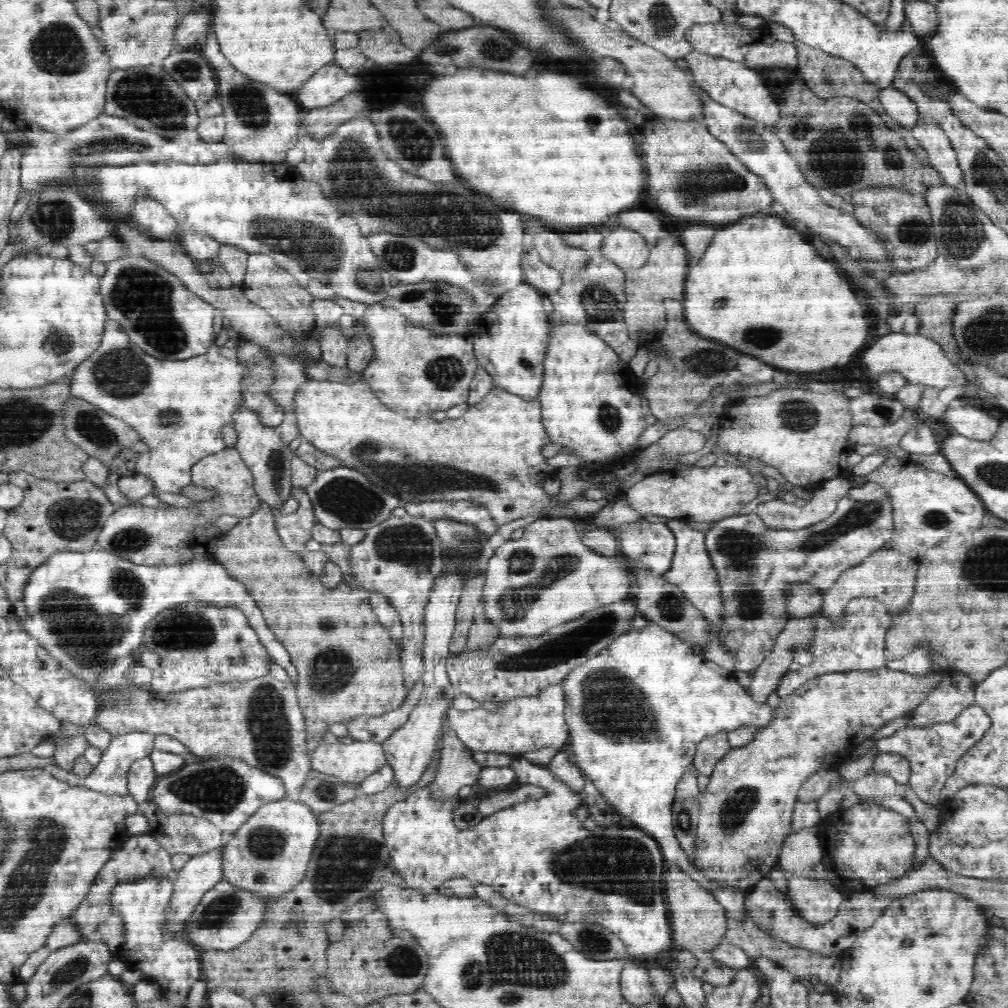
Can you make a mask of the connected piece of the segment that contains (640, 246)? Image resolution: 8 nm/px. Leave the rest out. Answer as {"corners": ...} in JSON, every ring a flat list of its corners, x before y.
{"corners":[[628,227,616,228,610,236,606,236,600,250,625,270,644,265,652,252,652,246,644,235]]}

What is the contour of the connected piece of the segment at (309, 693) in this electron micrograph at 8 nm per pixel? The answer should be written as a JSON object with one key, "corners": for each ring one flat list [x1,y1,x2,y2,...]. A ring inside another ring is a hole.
{"corners":[[264,503,260,510,246,518,238,519,230,530,220,534,215,541,214,557,226,567,226,572,242,584,247,595,262,612,274,636,290,653,292,663,300,672,296,686,298,702,306,717,308,753,316,746,326,731,326,726,359,714,375,714,398,710,407,701,409,690,404,684,402,666,398,660,399,645,390,642,390,635,378,622,369,604,366,589,349,586,342,581,336,588,328,589,319,577,311,574,302,558,303,552,292,551,280,540,273,523,273,511]]}

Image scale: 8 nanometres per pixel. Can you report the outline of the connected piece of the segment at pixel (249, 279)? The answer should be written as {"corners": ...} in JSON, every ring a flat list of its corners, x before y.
{"corners":[[249,253,243,286,246,296,254,304,265,308,285,331,301,331,305,335,308,334,308,331,314,330,315,315,310,303,312,302,312,294,300,285,294,275,286,270,286,267,276,262,272,255]]}

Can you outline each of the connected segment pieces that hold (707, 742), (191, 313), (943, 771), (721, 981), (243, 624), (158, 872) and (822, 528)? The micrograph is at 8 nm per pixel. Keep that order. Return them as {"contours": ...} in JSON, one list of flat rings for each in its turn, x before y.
{"contours":[[[728,730,713,732,698,742,693,763,700,769,700,774,710,776,718,762,733,749,728,734]],[[122,257,105,263,104,272,100,275,100,292,105,306,105,317,115,322,120,331,130,336,129,340,144,353,159,360,181,360,204,354,215,340,212,322,219,313,219,308,200,298,184,286,184,282,166,270,160,263,148,257]],[[978,705,963,710,956,718,950,722,944,722,932,726,928,729,908,729,897,730,890,734,876,739,864,752,858,762,849,762,845,760,838,768,839,774,844,779,846,791,843,795,845,801,851,801,856,798,856,794,851,790,850,780,864,776,868,768,872,768,874,760,878,754,900,753,912,761,912,774,910,774,909,786,911,791,918,795,924,802,938,803,939,794,947,778,955,773,956,766,960,758,964,756,967,750,982,738,985,730,988,730,988,715]],[[667,865,665,874,665,896,669,908,672,934,676,944,691,951,697,958,694,974,713,986,724,986,736,982,738,969,715,958,715,951,721,946,728,928,728,918,724,907,714,895,702,888,676,866]],[[188,599,162,610,148,623,143,636,143,644,160,656,149,683,156,693,178,692,230,679,257,680,275,668,268,647,260,642,247,613,236,603,215,606,208,599]],[[150,834,127,835,110,854,109,859,102,866,96,878,86,894,82,897,80,904,71,914,76,928,80,935,88,936,92,939,102,937,107,940,113,953,122,950,126,941,126,923,124,915,114,907,114,891,121,885,134,885,142,880,164,881,172,879,175,875,171,863,171,857,164,853,162,848,152,840]],[[866,481,862,486,857,488,852,487,848,490,848,494,845,494,838,502,836,512,819,522,809,526,808,528,800,530,786,530,786,529,772,529,768,528,763,522,762,519,755,513,745,515,736,515,728,516,723,519,718,520,712,528,705,532,705,538,707,539,708,553,711,554,712,559,714,559,716,569,720,573,720,585,722,585,722,594,724,599,724,604,727,607,727,626,724,630,724,637,726,637,726,643,730,645,732,653,736,654,738,657,738,664,736,664,736,670,744,672,752,672,756,667,760,666,766,657,771,653,772,648,776,644,777,638,780,636,780,633,784,628,786,628,789,618,785,615,783,600,781,599,781,588,788,581,810,581,825,591,836,582,836,579,842,574,843,570,846,570,849,566,857,565,859,562,862,562,863,558,866,558,871,552,878,550,880,547,884,546,884,543,887,540,891,540,895,536,895,506,893,501,893,496,890,494,890,491,878,481]]]}

